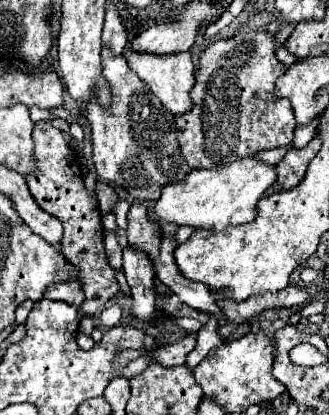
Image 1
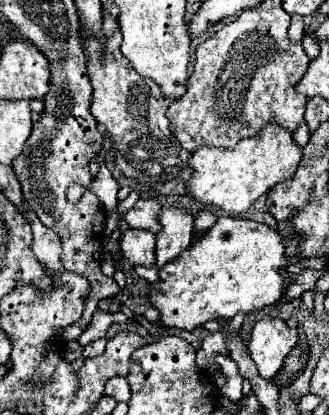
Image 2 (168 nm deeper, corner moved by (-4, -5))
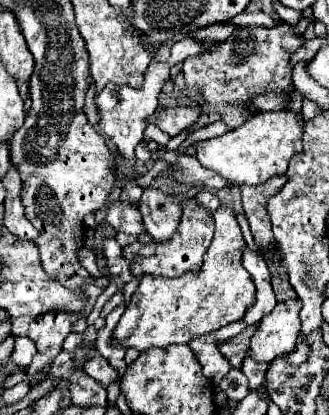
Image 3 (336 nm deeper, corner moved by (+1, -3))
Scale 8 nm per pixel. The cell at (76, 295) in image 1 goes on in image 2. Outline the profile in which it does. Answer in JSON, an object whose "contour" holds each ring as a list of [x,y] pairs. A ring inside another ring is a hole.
{"contour":[[[31,209],[23,211],[23,217],[31,223],[31,229],[33,229],[31,251],[35,253],[39,263],[45,265],[49,271],[63,271],[63,265],[61,265],[61,259],[59,259],[61,241],[57,237],[57,233],[43,227],[43,223],[37,219],[37,215]]]}

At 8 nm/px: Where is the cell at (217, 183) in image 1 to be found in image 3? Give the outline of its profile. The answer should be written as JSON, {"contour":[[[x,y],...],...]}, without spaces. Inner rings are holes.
{"contour":[[[288,109],[284,111],[266,111],[254,115],[248,123],[238,127],[236,131],[228,131],[222,137],[214,137],[208,141],[194,143],[196,159],[206,169],[218,173],[228,181],[228,187],[242,185],[262,185],[272,175],[284,175],[288,169],[288,161],[294,153],[302,151],[302,125],[296,115]]]}

